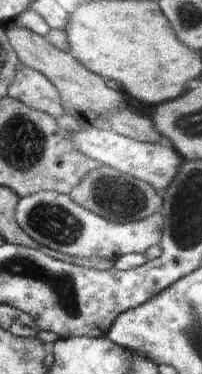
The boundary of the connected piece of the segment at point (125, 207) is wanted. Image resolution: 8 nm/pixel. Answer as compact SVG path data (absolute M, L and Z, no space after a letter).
M106 165L98 166L96 170L88 172L80 180L80 184L68 195L78 206L106 218L108 222L116 222L116 224L138 222L154 212L162 211L163 208L163 198L160 192L154 190L150 184L135 179L129 174L122 174L114 168L108 168Z

